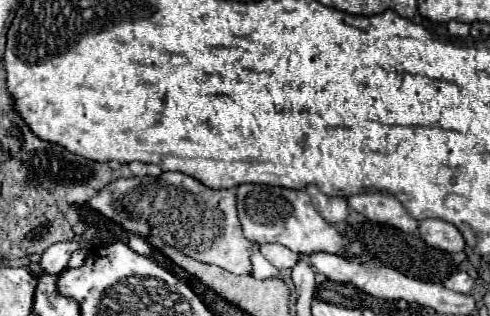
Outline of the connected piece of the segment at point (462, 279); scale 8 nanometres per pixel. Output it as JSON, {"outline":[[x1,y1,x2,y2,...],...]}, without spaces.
{"outline":[[457,271,443,285,451,291,457,291,457,293,469,293,473,287,473,279,465,271]]}

